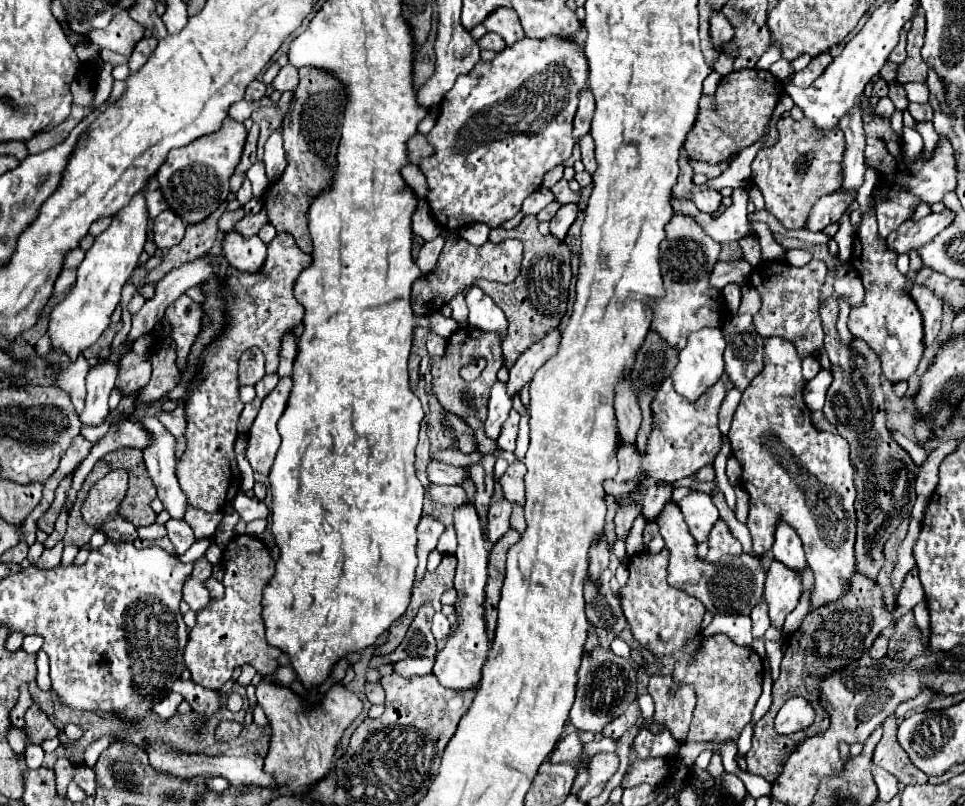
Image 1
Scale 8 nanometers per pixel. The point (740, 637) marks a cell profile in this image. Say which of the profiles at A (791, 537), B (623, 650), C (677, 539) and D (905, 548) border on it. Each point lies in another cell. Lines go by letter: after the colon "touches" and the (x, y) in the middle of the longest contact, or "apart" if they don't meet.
A: apart
B: apart
C: touches (732, 614)
D: apart

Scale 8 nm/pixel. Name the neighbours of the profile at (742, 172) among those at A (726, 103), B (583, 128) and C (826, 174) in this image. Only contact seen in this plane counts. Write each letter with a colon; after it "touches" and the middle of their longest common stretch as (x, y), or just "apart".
A: touches (756, 141)
B: apart
C: touches (751, 165)

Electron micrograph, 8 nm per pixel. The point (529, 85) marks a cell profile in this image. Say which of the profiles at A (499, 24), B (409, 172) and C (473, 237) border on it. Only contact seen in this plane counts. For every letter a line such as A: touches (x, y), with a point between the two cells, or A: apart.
A: touches (515, 42)
B: touches (425, 179)
C: touches (474, 223)

